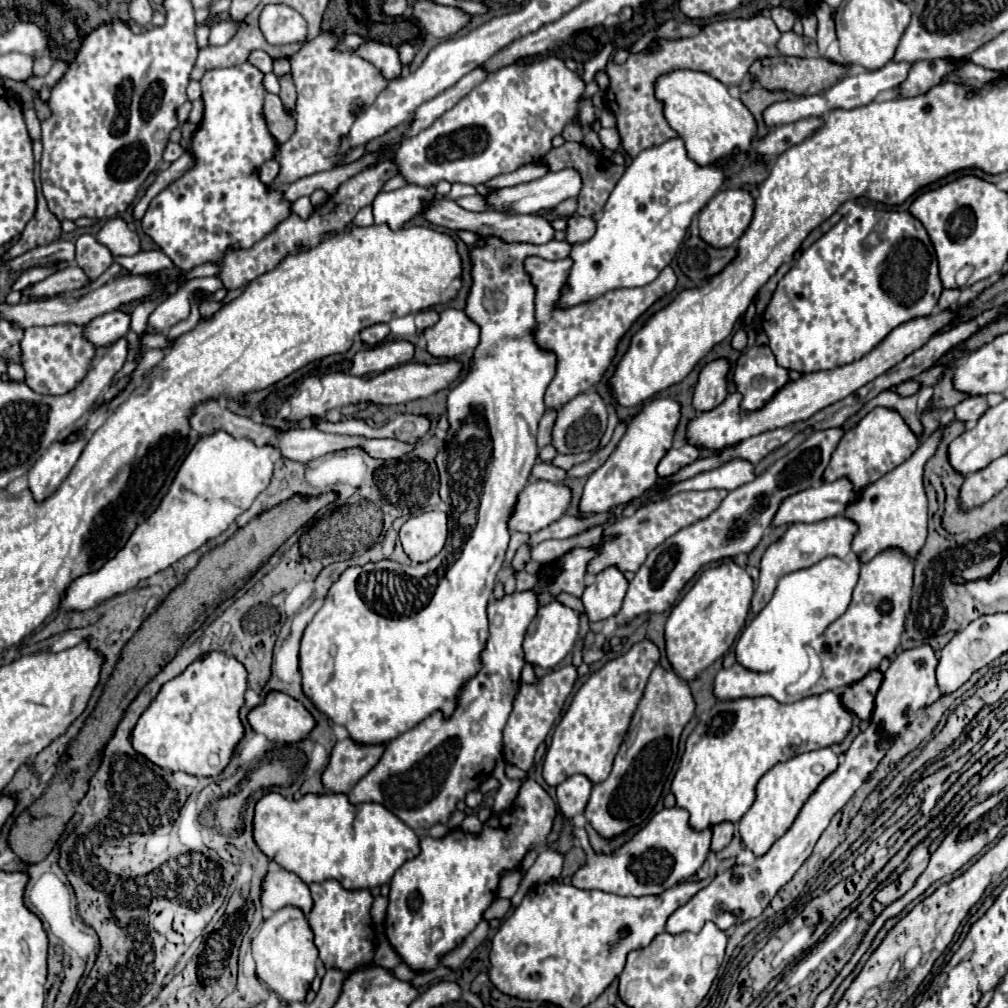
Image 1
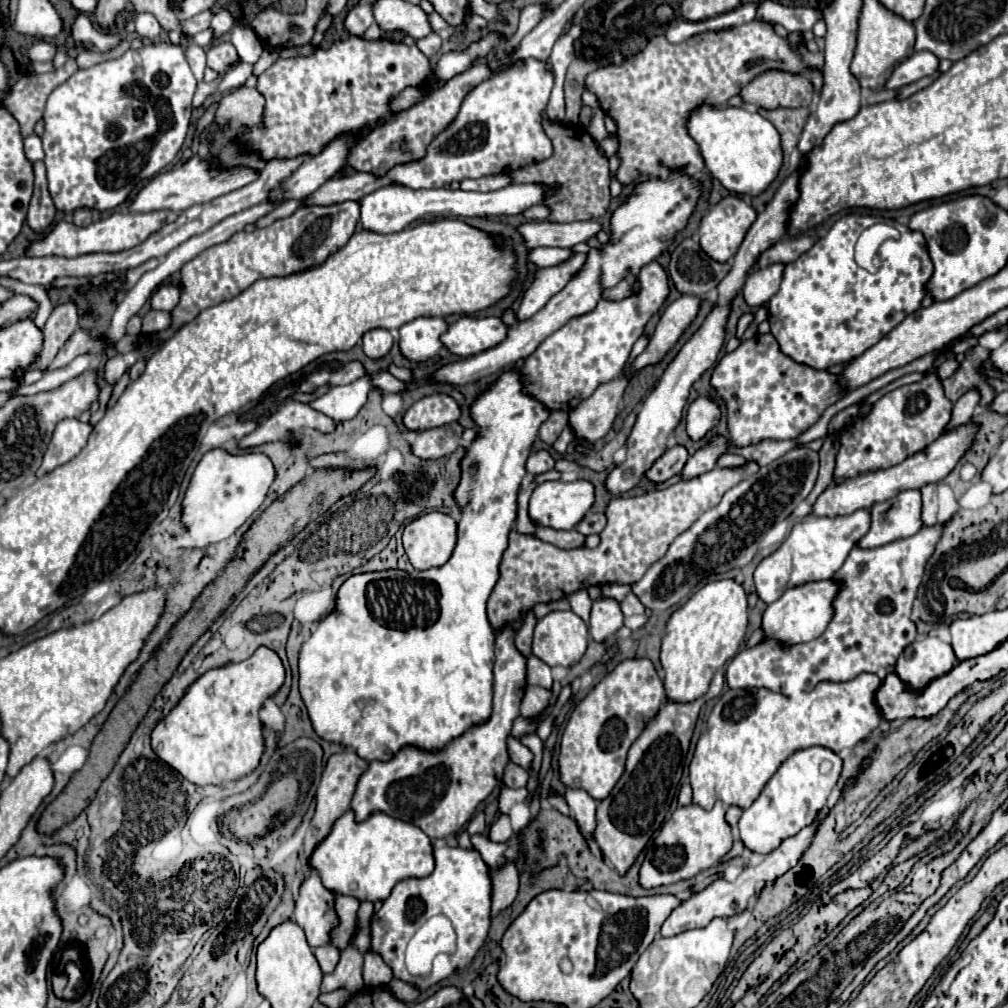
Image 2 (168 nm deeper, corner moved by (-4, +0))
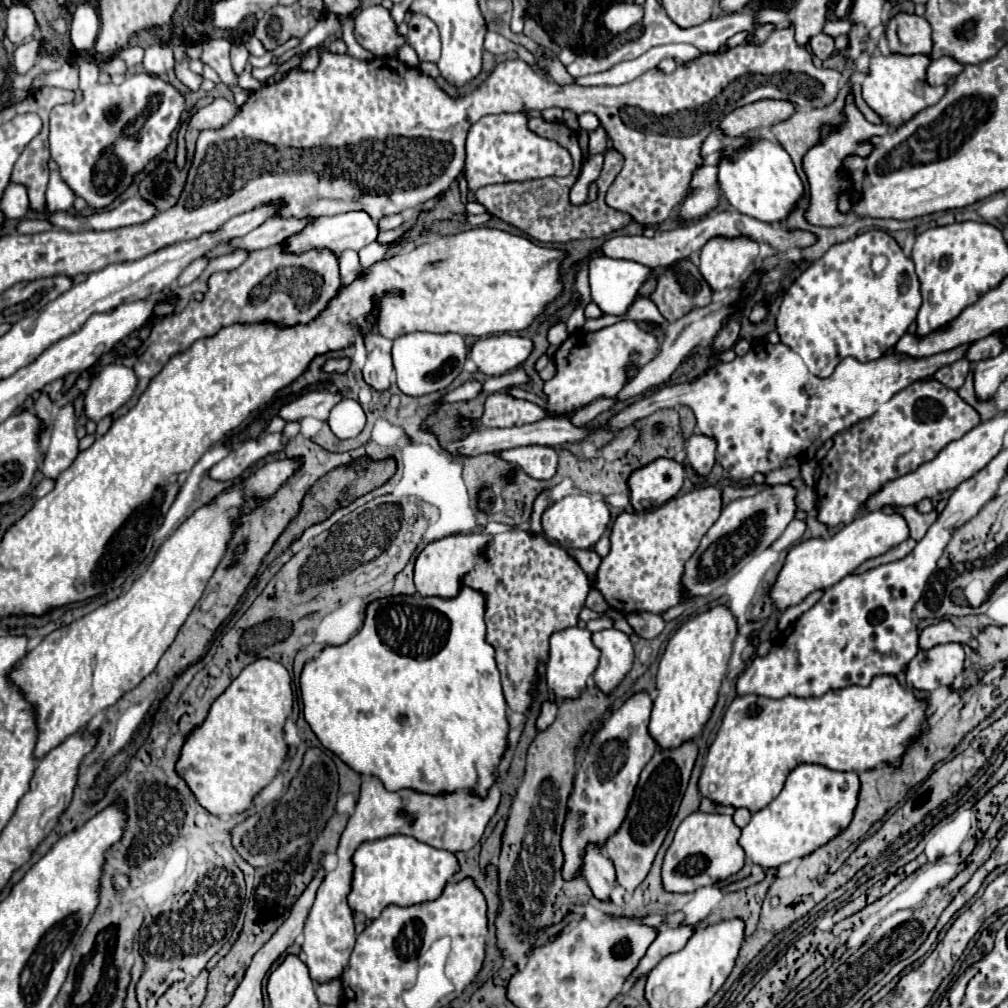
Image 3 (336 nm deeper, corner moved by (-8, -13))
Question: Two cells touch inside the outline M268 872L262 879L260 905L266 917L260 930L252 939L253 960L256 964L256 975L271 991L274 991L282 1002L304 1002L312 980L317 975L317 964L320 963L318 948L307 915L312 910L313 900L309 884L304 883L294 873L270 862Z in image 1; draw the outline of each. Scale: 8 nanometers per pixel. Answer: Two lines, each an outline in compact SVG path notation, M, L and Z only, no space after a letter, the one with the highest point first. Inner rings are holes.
M275 862L268 864L267 871L262 879L260 895L260 905L264 914L273 914L286 905L292 905L308 915L313 906L309 884Z
M286 905L266 915L259 929L251 938L251 954L258 979L274 991L282 1002L290 1005L293 1002L304 1002L312 980L317 975L317 964L320 963L307 915L299 908Z

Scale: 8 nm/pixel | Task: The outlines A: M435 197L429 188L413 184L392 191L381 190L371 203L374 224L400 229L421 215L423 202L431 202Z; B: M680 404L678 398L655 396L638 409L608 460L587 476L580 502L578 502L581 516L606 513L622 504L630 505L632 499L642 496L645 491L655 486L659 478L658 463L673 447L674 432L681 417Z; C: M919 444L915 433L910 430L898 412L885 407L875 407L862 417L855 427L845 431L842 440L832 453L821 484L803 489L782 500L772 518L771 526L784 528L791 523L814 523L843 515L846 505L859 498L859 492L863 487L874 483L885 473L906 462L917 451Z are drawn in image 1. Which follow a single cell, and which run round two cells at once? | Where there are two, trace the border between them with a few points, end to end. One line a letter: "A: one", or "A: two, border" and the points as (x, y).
A: one
B: one
C: two, border (822, 481), (831, 481), (845, 477), (858, 492)

